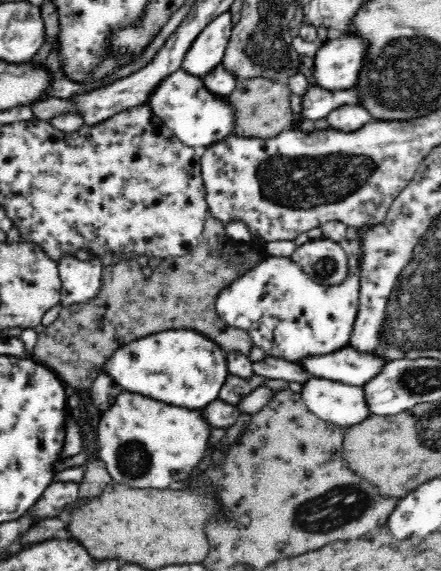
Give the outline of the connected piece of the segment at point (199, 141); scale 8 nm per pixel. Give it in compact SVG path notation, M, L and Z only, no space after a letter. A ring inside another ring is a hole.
M183 69L162 81L148 104L164 124L172 129L180 142L199 151L234 135L236 109L232 107L228 97L216 95L206 87L202 77L189 74Z

